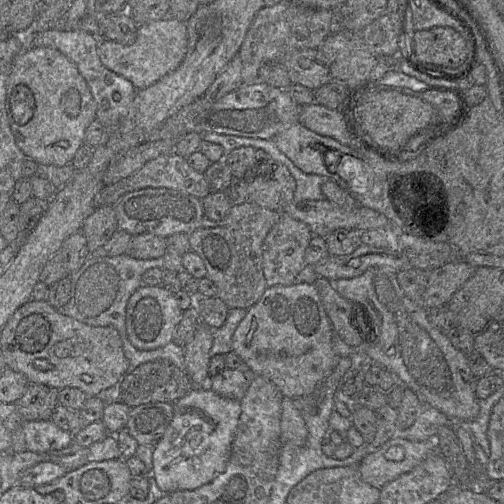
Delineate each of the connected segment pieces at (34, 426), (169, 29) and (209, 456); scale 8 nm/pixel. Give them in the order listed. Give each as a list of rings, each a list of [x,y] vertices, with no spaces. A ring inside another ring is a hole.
[[[49,420],[23,421],[21,428],[25,437],[26,450],[46,453],[68,447],[73,434],[62,430]]]
[[[167,16],[139,25],[136,40],[130,45],[100,38],[98,56],[106,68],[130,81],[137,90],[141,90],[175,70],[186,55],[187,45],[186,23]]]
[[[208,386],[193,387],[193,389],[186,394],[184,397],[178,399],[173,403],[173,417],[168,427],[166,428],[162,438],[153,447],[153,477],[157,482],[158,487],[165,493],[171,493],[174,491],[181,490],[195,490],[216,478],[219,474],[224,472],[228,461],[230,459],[232,443],[235,438],[235,434],[238,427],[238,422],[241,415],[241,403],[240,401],[229,399],[223,397],[214,391],[212,391]]]

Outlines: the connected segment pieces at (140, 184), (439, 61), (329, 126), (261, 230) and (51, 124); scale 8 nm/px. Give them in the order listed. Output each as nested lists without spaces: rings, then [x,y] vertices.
[[[175,152],[147,161],[126,179],[130,191],[143,188],[167,188],[199,199],[211,191],[204,173],[194,170],[186,158]]]
[[[435,26],[415,31],[411,37],[414,59],[440,72],[458,72],[469,59],[469,45],[463,36],[451,27]]]
[[[317,103],[303,105],[300,108],[299,122],[309,130],[331,137],[343,145],[355,145],[338,109],[329,109]]]
[[[246,201],[233,205],[220,221],[203,218],[199,227],[188,234],[191,250],[203,260],[207,276],[217,287],[217,297],[230,309],[249,309],[267,288],[262,267],[262,244],[279,221],[281,211],[273,211]]]
[[[32,47],[15,56],[6,80],[6,112],[15,142],[26,157],[39,165],[64,166],[72,160],[84,143],[89,124],[96,119],[96,102],[76,65],[52,47]]]

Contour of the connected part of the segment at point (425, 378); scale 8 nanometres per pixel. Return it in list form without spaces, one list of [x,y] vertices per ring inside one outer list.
[[[374,266],[360,276],[329,281],[342,297],[353,303],[354,309],[359,312],[358,316],[363,315],[360,306],[369,317],[369,321],[363,323],[363,326],[368,326],[368,333],[365,333],[363,346],[358,350],[368,360],[367,362],[376,363],[390,371],[404,387],[410,388],[417,395],[419,401],[428,403],[452,421],[470,421],[477,417],[480,409],[475,394],[478,378],[472,374],[467,356],[452,345],[446,333],[430,324],[424,307],[405,295],[398,283],[397,272],[388,267]]]

